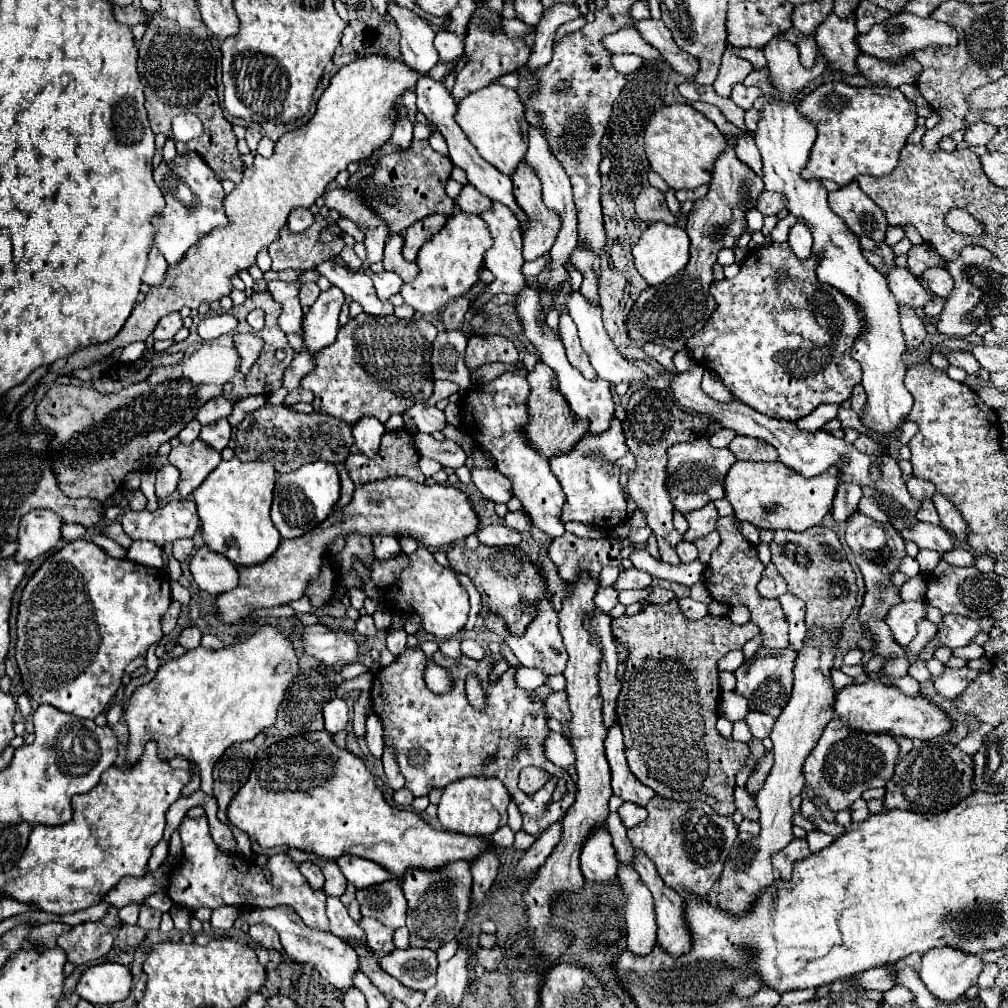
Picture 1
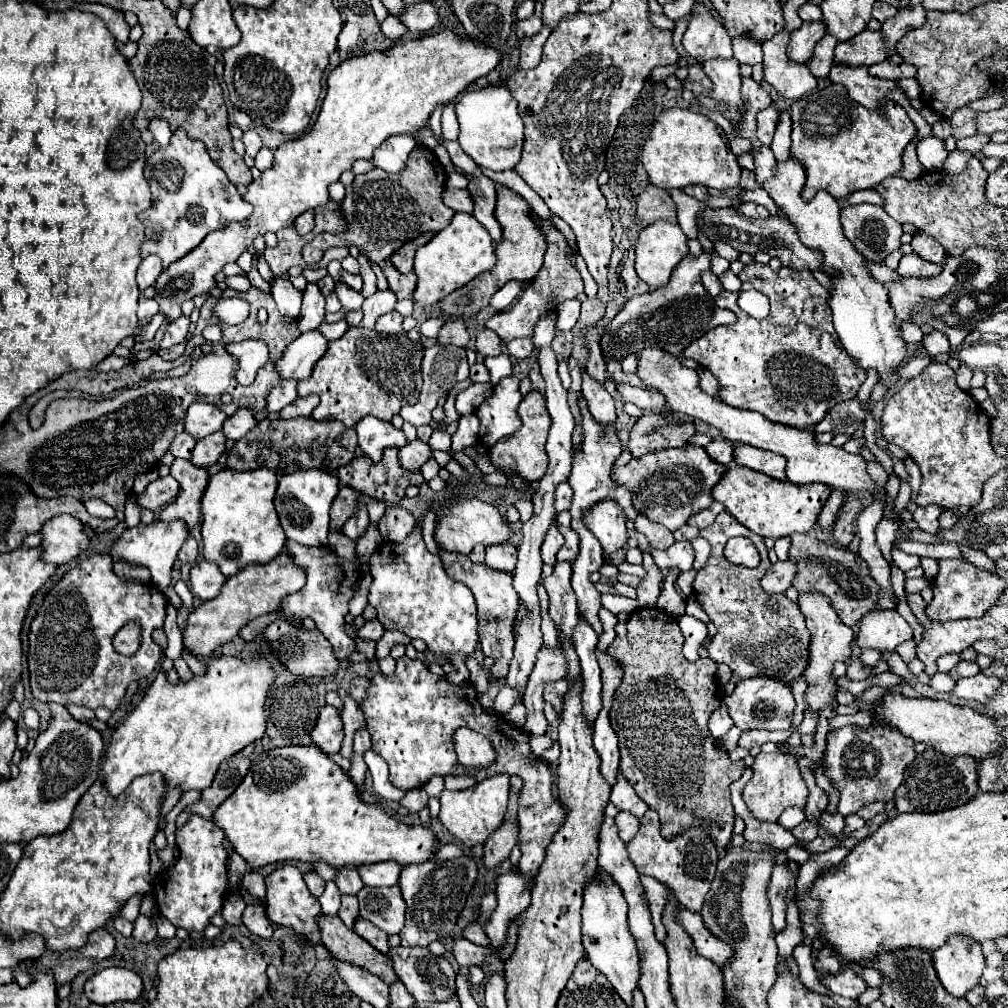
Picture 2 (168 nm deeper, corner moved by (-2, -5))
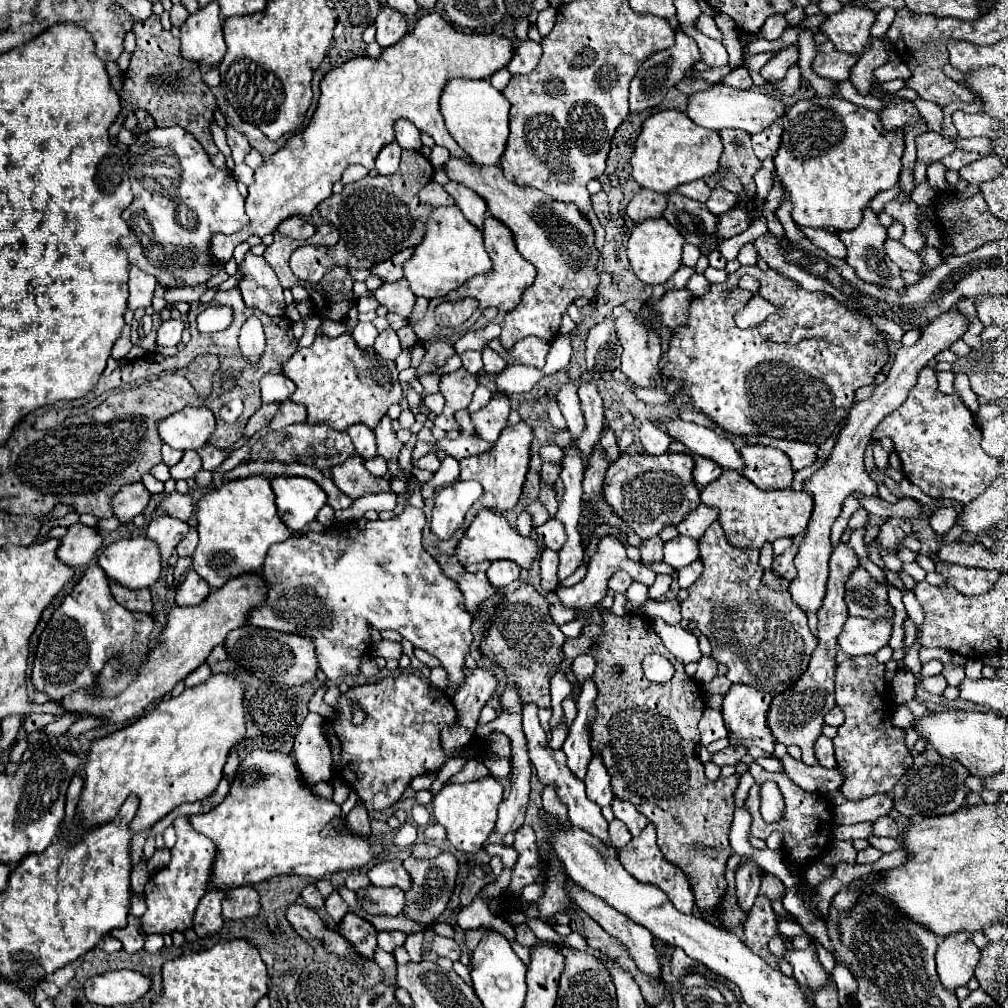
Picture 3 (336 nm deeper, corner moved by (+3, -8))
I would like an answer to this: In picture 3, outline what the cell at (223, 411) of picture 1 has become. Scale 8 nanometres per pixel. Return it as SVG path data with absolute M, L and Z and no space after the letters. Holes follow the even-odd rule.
M186 407L160 423L160 437L174 449L200 449L216 429L216 417L206 407Z

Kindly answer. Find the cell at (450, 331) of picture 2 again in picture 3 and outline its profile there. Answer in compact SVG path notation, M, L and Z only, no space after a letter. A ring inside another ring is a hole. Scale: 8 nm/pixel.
M432 339L432 341L428 341L426 343L426 355L424 355L422 363L418 365L418 375L434 371L434 367L440 367L454 353L456 351L454 351L452 343L446 341L446 339Z

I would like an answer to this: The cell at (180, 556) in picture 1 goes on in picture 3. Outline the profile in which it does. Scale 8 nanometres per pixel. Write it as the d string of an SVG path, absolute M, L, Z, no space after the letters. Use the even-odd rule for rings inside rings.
M190 527L188 535L178 543L176 547L176 553L178 557L192 557L194 549L196 549L196 543L198 543L198 533L196 533L196 527Z

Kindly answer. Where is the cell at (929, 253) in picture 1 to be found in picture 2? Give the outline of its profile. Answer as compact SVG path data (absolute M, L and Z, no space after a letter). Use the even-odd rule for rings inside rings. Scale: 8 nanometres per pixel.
M915 232L913 240L911 240L913 252L919 254L921 258L933 262L933 264L941 264L945 260L945 248L931 236L927 236L925 232Z

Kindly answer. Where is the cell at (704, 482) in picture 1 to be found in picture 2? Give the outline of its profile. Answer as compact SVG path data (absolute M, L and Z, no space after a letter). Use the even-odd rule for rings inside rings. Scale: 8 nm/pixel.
M685 444L681 448L659 450L655 454L633 458L627 466L613 468L611 478L631 492L633 506L639 514L645 514L651 522L657 522L673 532L681 528L689 516L713 502L711 488L719 482L725 470L725 466L715 464L707 456L705 448Z

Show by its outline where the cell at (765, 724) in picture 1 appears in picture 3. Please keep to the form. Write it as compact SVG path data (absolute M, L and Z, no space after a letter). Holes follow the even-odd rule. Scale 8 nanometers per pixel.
M728 745L726 749L722 749L722 751L718 751L716 755L712 755L712 761L718 763L720 767L722 767L722 765L736 765L746 753L748 753L748 747Z

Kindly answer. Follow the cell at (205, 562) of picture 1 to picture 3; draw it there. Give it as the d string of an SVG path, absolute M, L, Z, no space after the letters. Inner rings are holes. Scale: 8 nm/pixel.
M190 569L176 591L176 603L182 607L198 605L198 603L202 603L202 599L208 597L208 593L210 593L208 583L200 575L196 575L194 569Z

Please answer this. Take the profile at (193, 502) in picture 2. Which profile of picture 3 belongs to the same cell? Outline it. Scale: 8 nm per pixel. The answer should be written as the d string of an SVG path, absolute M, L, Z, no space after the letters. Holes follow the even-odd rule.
M164 513L152 517L146 535L148 535L152 541L158 541L158 543L160 543L160 551L162 551L164 565L168 563L168 557L172 555L172 551L176 549L176 545L180 543L180 539L188 533L188 529L190 529L190 527L188 527L186 521L174 519L174 517L164 515Z

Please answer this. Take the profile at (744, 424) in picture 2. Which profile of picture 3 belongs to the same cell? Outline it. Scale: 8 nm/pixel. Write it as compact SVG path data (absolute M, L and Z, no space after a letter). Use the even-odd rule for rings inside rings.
M622 315L616 321L620 343L624 347L620 369L638 387L658 387L666 379L660 369L660 337L646 325L632 319L632 315Z

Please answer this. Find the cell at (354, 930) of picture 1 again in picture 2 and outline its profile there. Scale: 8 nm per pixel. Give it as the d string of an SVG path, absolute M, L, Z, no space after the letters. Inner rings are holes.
M327 882L327 888L321 894L319 904L321 904L323 914L337 914L339 906L341 906L341 892L339 892L335 882Z

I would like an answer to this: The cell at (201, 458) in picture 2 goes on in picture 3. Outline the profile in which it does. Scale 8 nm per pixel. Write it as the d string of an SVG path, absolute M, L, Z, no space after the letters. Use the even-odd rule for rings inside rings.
M184 451L184 457L180 463L176 463L170 473L172 473L172 479L188 479L188 477L194 477L198 471L202 469L202 459L196 451Z

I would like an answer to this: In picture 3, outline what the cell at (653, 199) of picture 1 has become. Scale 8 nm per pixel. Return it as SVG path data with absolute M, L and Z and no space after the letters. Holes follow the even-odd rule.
M642 189L640 193L634 195L634 199L628 203L626 207L626 215L634 221L634 223L642 223L644 219L650 217L662 217L664 209L668 205L668 197L656 191L646 191Z

